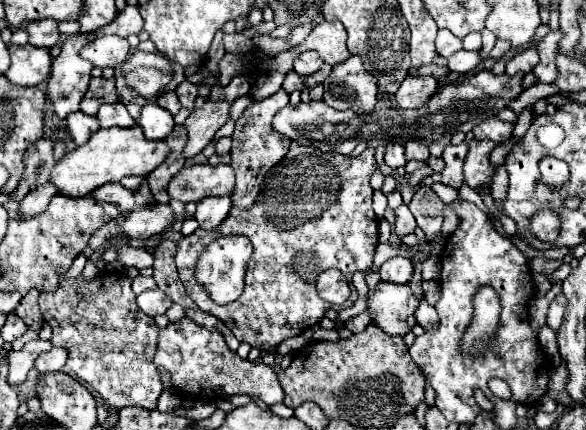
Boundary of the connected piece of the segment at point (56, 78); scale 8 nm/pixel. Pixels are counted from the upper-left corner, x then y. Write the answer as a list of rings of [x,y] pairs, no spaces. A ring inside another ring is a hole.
[[[80,33],[78,37],[68,37],[62,43],[60,55],[52,61],[52,71],[48,77],[48,97],[54,103],[54,111],[60,119],[78,111],[78,105],[88,89],[92,63],[80,59],[80,49],[92,41],[92,35]]]

